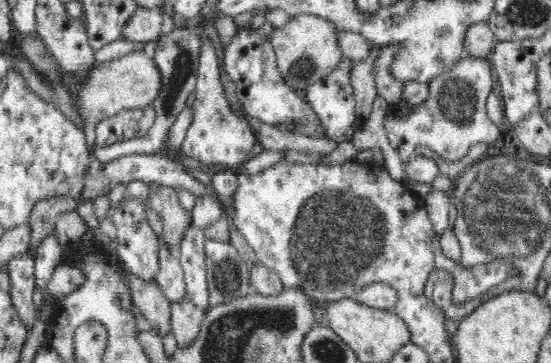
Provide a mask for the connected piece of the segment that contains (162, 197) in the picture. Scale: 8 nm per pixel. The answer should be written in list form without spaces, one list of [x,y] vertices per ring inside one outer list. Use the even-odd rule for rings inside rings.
[[[149,184],[148,198],[150,205],[162,219],[163,232],[161,241],[172,251],[172,255],[179,256],[180,239],[186,227],[192,223],[191,215],[179,202],[178,191],[174,187]]]

